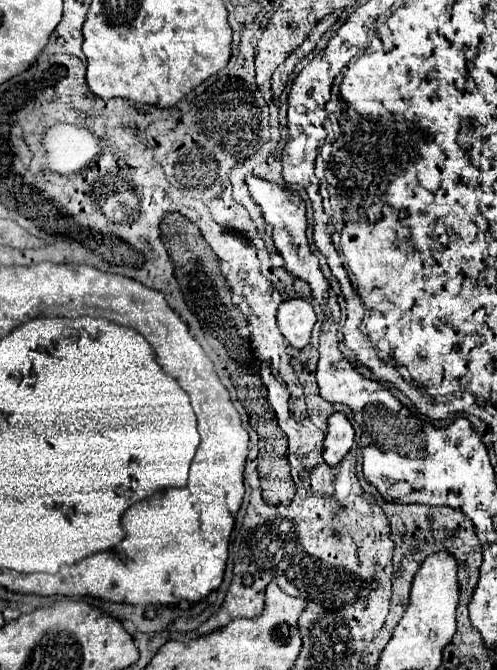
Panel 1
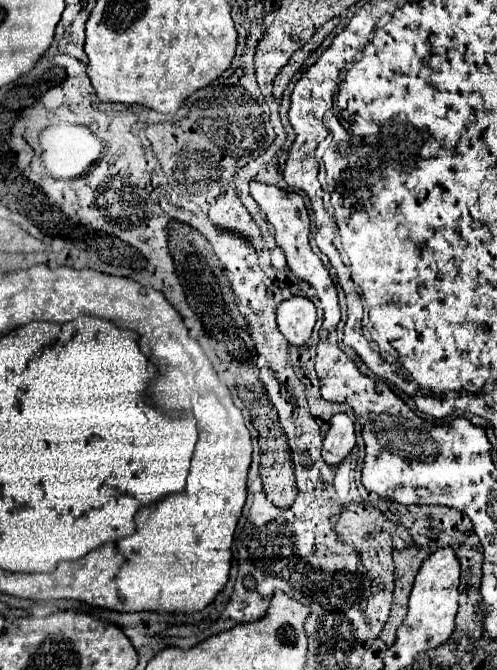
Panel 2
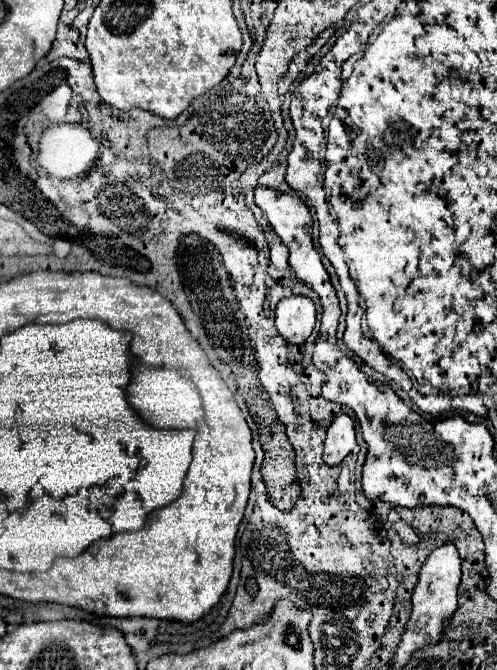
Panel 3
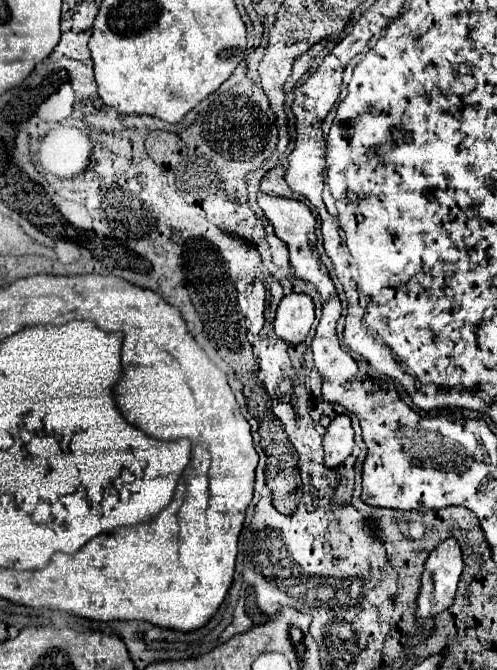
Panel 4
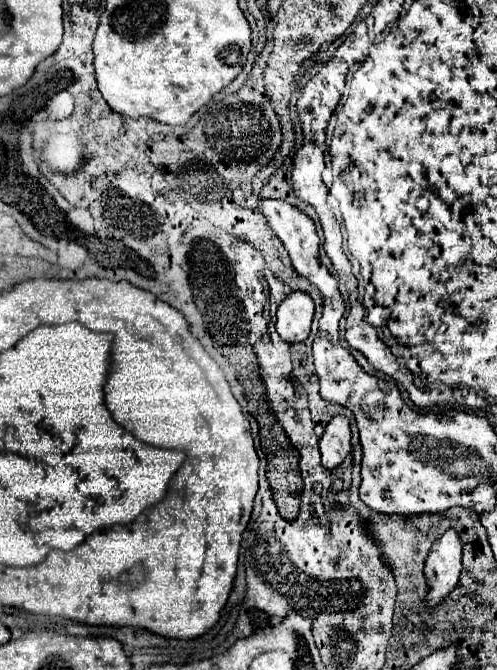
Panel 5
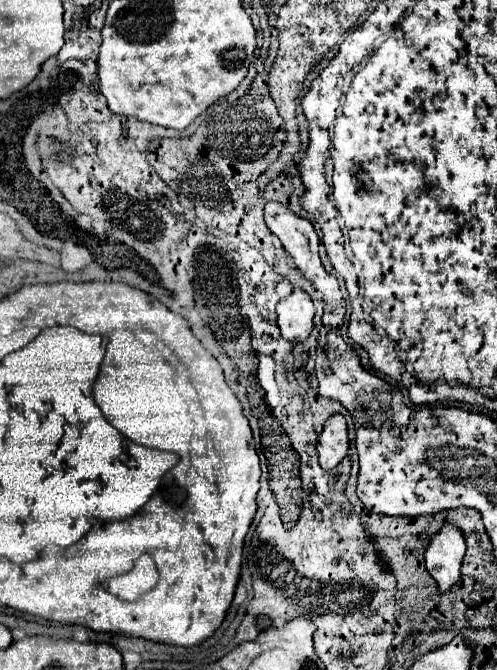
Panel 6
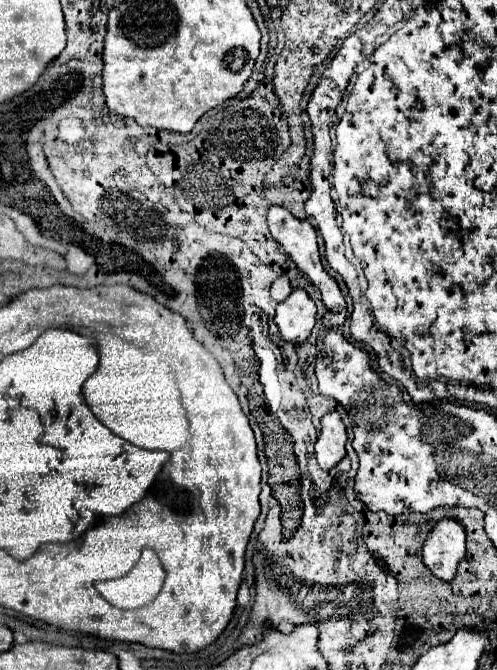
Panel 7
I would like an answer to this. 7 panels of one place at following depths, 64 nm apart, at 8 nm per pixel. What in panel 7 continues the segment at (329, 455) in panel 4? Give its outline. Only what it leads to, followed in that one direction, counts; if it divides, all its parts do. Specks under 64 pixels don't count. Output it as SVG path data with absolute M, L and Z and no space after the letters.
M338 412L322 418L322 430L316 442L316 458L320 468L330 470L346 456L346 426Z

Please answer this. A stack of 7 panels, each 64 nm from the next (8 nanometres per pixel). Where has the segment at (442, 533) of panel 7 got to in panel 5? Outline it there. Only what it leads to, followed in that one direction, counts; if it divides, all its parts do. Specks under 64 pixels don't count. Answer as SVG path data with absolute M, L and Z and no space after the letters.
M448 530L438 542L434 542L424 566L424 576L428 582L426 602L430 606L442 604L446 596L456 588L460 570L462 542L454 530Z

